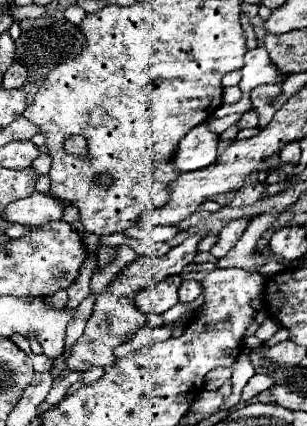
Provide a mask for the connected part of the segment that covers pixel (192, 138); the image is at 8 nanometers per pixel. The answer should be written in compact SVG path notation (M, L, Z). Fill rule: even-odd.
M208 122L198 124L182 138L182 144L178 146L178 152L172 160L174 168L180 172L192 172L210 166L216 160L218 142L220 134L210 130Z

